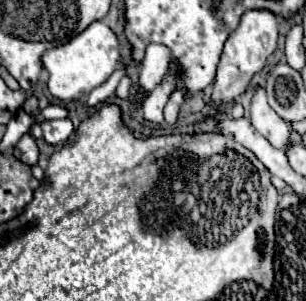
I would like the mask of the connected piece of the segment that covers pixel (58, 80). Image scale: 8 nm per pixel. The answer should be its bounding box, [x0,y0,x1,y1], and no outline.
[43,21,119,101]

